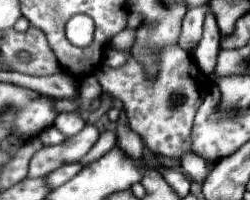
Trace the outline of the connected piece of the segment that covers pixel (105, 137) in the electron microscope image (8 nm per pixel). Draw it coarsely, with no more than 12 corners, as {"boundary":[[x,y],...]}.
{"boundary":[[104,131],[98,143],[80,159],[90,165],[116,147],[116,135]]}

